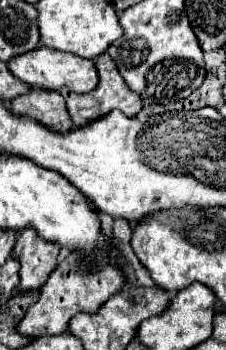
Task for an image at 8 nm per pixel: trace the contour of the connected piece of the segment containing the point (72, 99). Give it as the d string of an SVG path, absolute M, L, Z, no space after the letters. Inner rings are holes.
M106 52L96 58L96 68L100 74L100 82L92 92L76 94L76 92L64 90L64 88L60 90L76 128L86 126L92 120L102 118L112 110L120 110L126 116L136 116L142 110L142 104L144 104L142 98L138 98L138 94L134 94L126 86L124 78L118 74L118 68L114 66L114 60ZM88 108L94 108L96 116L92 120L80 118L80 110L88 110Z

